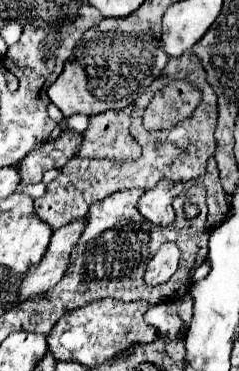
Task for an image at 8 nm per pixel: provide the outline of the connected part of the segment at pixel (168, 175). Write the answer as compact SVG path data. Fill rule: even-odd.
M185 51L179 59L171 59L167 67L163 69L161 77L157 77L149 89L133 103L133 113L131 113L131 135L133 139L143 147L143 157L135 161L123 161L123 163L113 163L109 159L79 159L73 157L69 159L55 181L47 185L47 193L41 199L35 199L35 213L39 215L41 221L45 221L49 227L59 229L67 223L73 223L81 217L87 215L89 207L111 193L123 191L123 189L153 189L157 181L161 179L171 179L171 181L191 181L197 179L199 175L205 173L207 161L213 157L215 151L215 125L217 125L217 97L211 89L211 85L205 81L205 71L193 51ZM169 79L189 79L197 89L203 91L203 101L195 109L193 117L185 119L183 123L163 129L163 131L145 131L143 129L143 111L147 109L153 93L157 89L163 89Z

